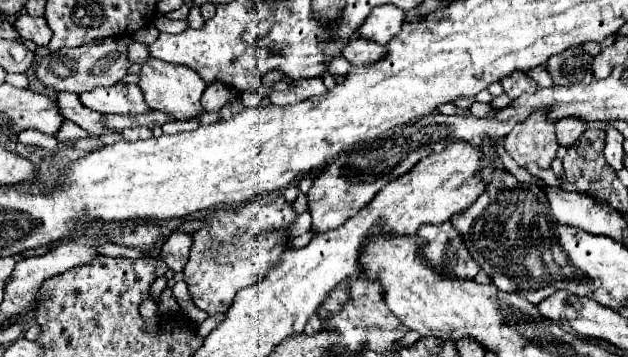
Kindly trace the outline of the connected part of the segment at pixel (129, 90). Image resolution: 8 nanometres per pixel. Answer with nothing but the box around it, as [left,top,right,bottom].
[80,83,150,115]

